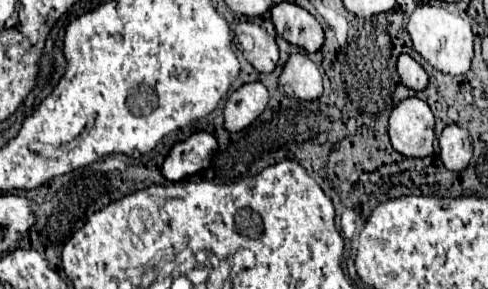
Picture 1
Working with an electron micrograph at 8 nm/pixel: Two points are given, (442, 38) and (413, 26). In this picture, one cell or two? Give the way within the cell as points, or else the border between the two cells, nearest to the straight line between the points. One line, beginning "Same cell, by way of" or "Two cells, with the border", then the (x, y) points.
Same cell, by way of (429, 22)

